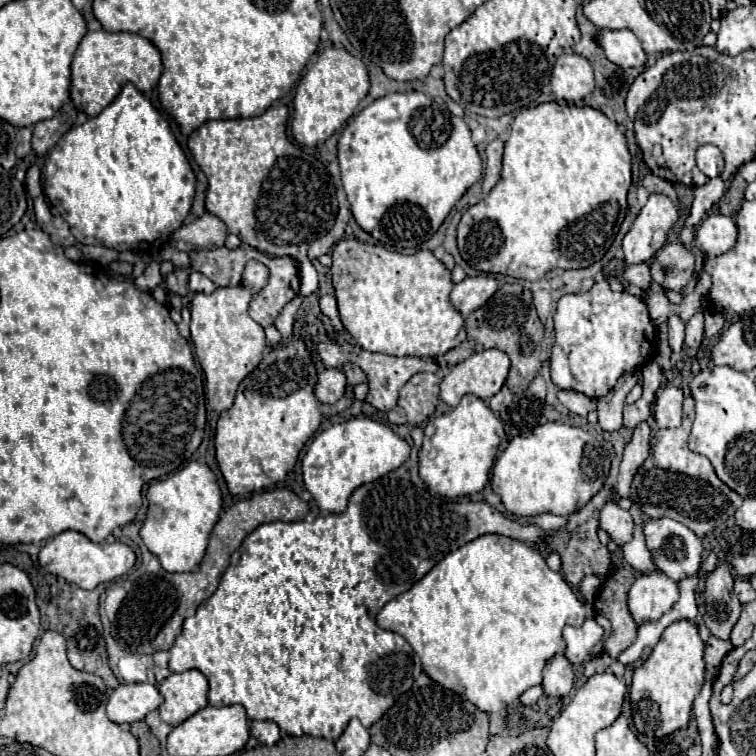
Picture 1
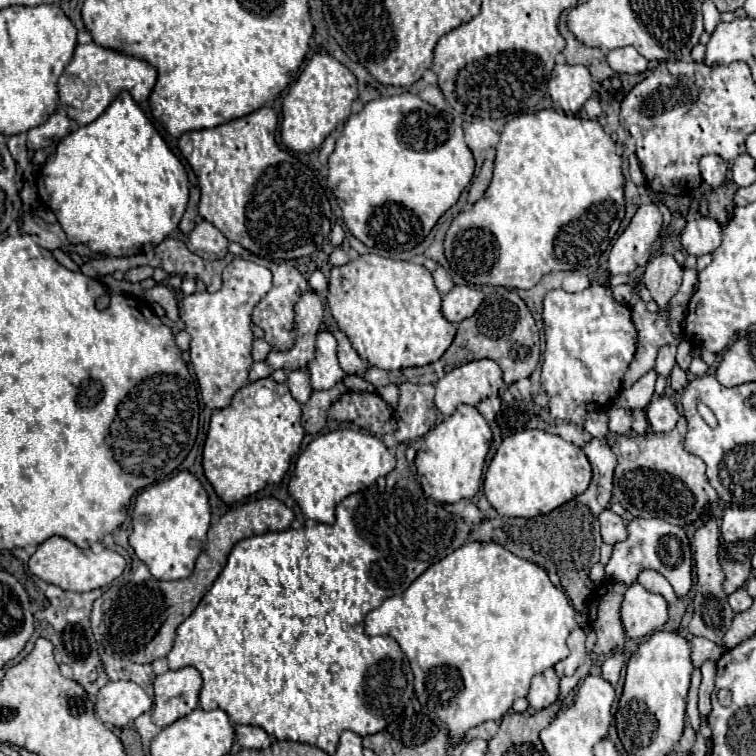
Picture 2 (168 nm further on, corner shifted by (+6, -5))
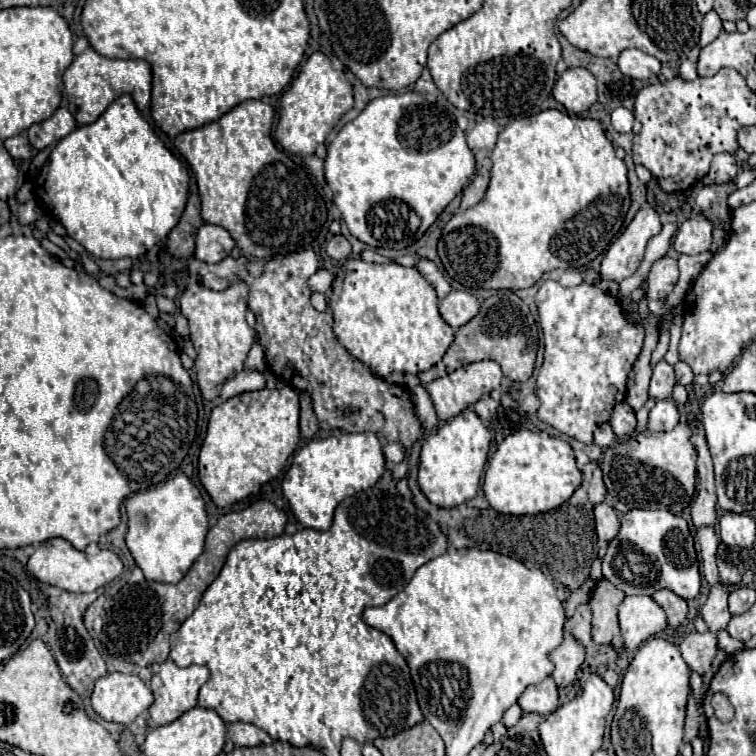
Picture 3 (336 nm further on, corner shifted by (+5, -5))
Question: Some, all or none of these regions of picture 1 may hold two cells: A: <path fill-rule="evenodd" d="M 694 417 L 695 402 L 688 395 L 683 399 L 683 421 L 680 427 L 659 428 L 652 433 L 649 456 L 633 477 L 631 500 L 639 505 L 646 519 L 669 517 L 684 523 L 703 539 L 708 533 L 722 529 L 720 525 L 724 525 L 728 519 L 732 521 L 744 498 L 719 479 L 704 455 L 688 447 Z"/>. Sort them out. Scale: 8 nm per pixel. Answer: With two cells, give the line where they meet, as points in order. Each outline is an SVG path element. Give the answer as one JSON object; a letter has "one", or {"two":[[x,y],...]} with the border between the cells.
{"A":"one"}

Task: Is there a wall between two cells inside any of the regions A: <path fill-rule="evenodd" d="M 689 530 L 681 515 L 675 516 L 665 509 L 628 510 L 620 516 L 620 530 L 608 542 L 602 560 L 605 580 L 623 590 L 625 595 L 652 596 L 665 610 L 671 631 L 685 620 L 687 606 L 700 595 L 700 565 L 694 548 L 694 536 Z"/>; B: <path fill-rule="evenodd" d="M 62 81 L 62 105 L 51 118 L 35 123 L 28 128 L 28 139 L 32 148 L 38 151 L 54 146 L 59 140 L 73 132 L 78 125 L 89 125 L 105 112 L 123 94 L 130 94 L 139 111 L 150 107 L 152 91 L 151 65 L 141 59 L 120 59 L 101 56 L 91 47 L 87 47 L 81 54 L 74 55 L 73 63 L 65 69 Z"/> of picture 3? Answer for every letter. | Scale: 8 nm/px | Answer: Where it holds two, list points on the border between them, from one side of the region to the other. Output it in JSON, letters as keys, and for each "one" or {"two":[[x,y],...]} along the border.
{"A":{"two":[[651,595],[657,589],[667,587],[690,602]]},"B":{"two":[[62,104],[70,114],[78,124]]}}

